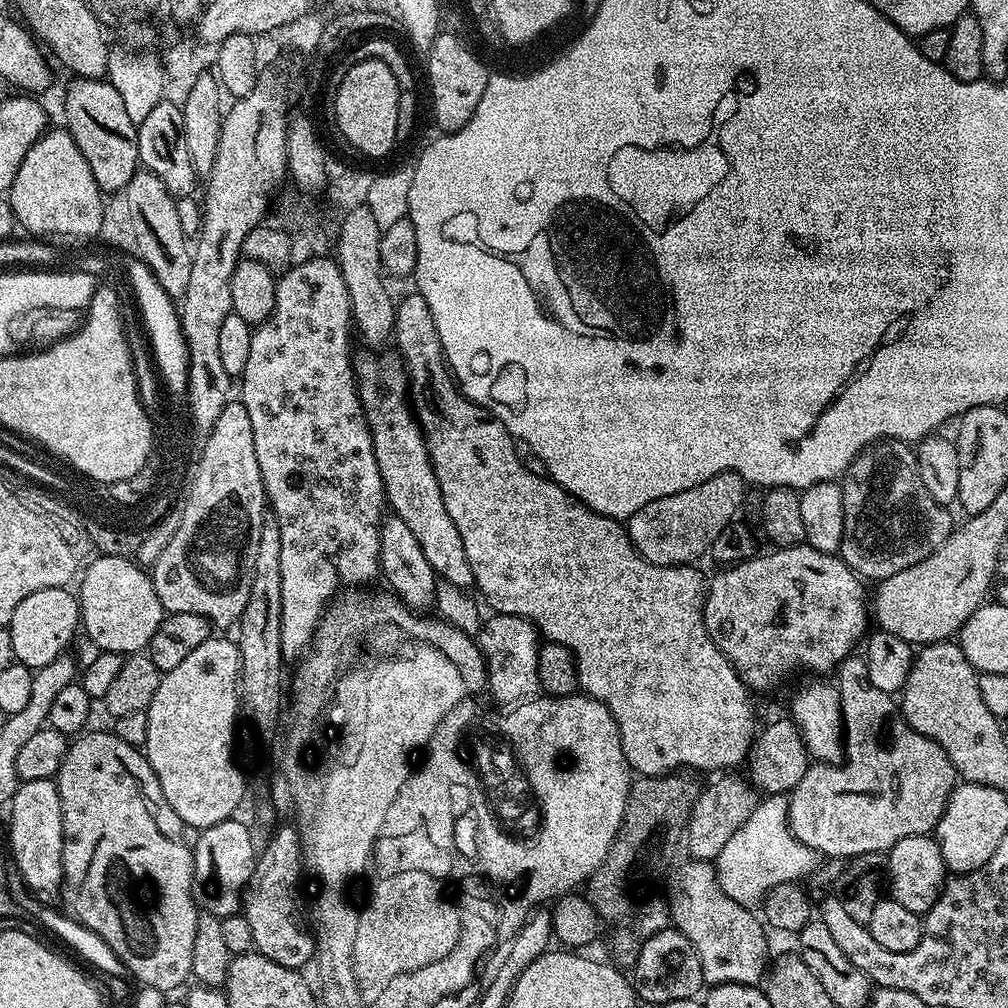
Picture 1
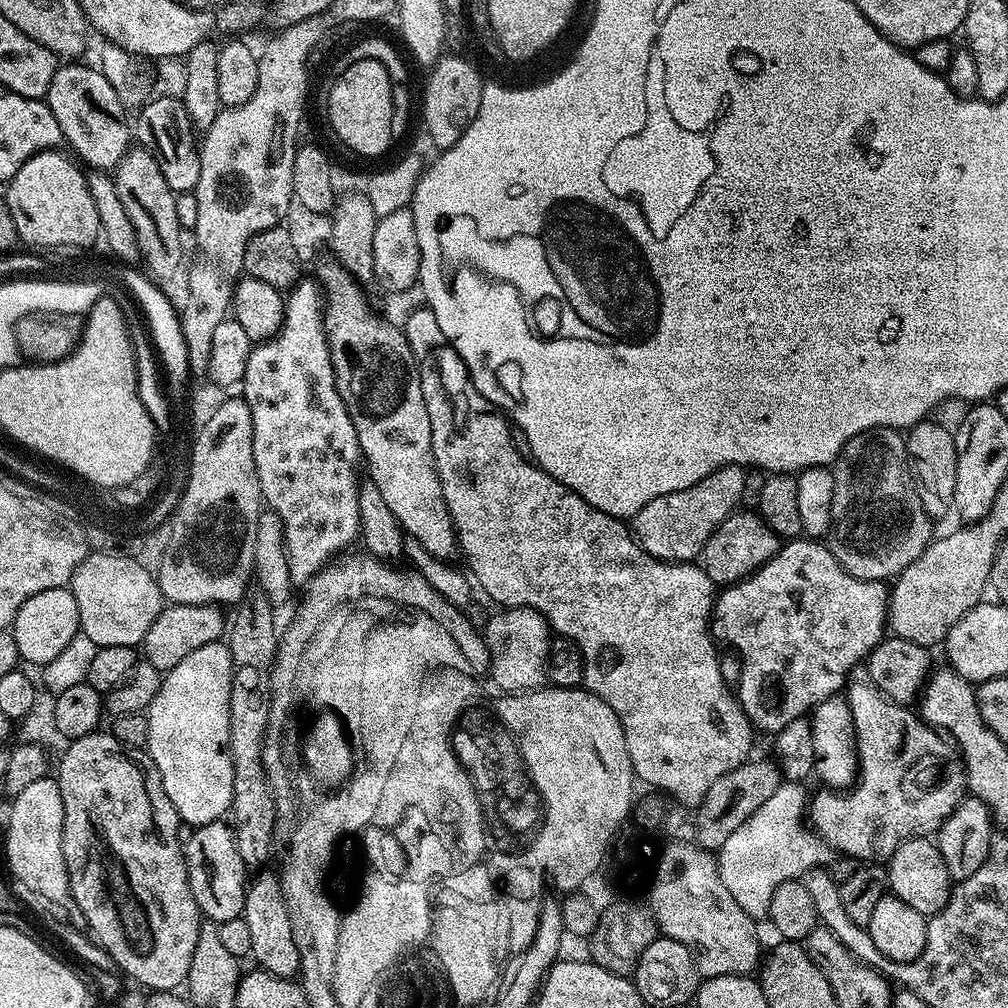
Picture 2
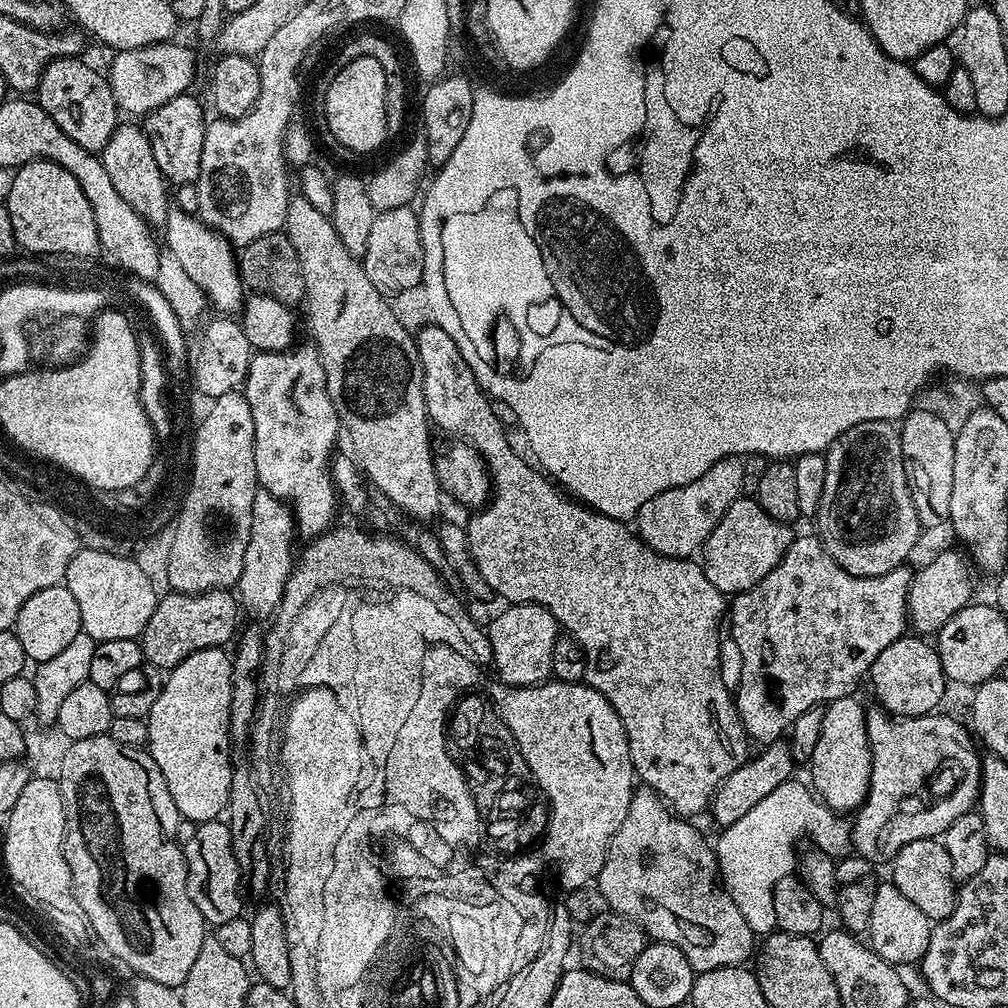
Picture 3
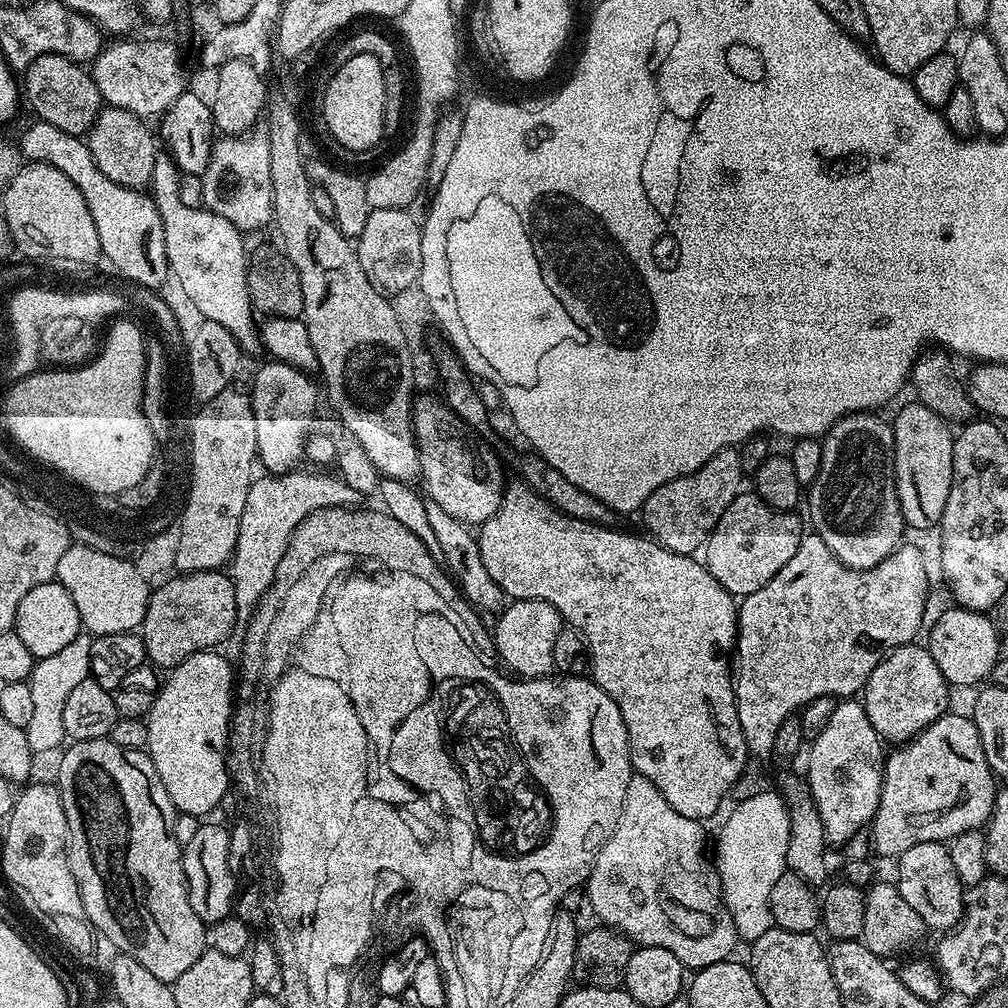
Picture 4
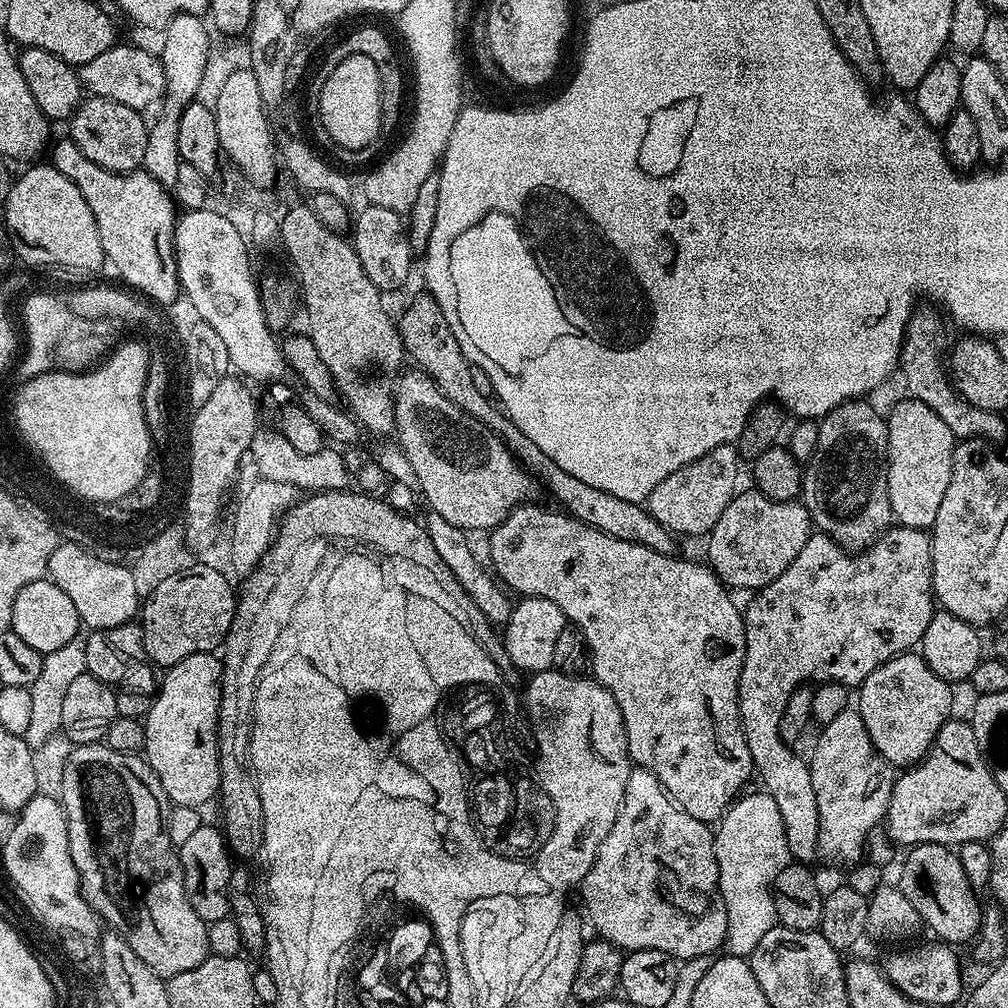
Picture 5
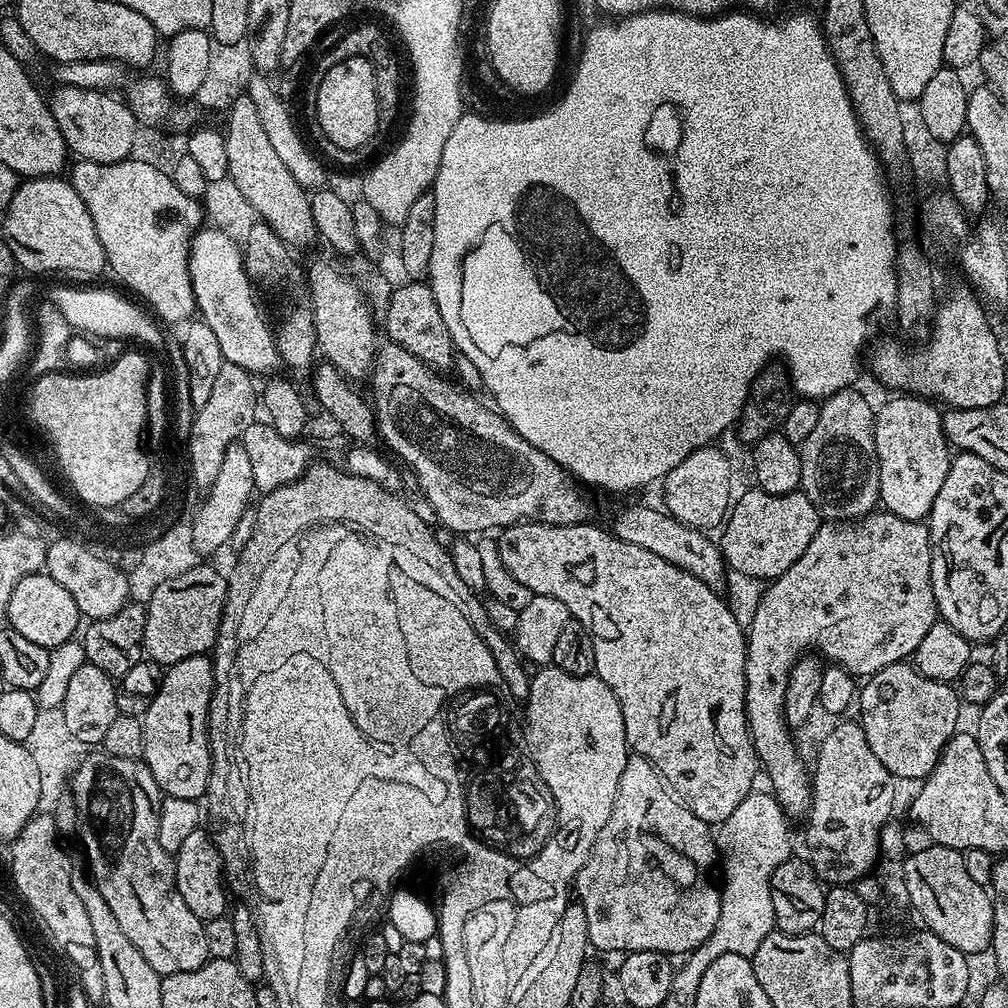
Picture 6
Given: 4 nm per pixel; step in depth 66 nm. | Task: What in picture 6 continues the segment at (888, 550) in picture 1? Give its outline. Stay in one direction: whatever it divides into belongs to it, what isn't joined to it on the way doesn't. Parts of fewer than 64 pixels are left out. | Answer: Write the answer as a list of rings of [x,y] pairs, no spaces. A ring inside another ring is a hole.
[[[855,387],[843,388],[828,396],[820,404],[818,423],[814,425],[814,431],[806,438],[806,442],[799,445],[800,465],[802,466],[802,478],[799,491],[814,502],[821,517],[828,522],[851,522],[868,515],[880,504],[880,471],[878,470],[878,458],[874,446],[874,426],[876,417],[873,405],[868,405],[868,400],[860,392],[855,392]]]

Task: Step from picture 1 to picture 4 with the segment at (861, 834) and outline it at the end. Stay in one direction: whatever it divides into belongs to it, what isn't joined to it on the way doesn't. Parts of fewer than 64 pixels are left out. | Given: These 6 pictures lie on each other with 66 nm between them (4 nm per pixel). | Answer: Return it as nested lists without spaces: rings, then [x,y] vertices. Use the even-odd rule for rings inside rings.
[[[955,710],[940,716],[903,746],[893,747],[884,761],[884,784],[876,816],[870,823],[871,847],[877,856],[899,856],[912,846],[926,842],[951,842],[958,834],[983,829],[992,816],[998,791],[997,777],[986,762],[982,738],[978,738],[971,715],[959,716]]]

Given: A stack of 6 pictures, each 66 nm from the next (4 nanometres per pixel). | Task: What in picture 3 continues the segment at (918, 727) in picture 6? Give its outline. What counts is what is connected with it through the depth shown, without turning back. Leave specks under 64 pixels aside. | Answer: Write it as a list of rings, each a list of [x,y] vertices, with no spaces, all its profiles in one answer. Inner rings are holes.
[[[916,634],[899,636],[882,650],[882,654],[878,654],[878,658],[874,658],[870,673],[872,688],[880,699],[877,700],[879,707],[893,717],[927,716],[939,709],[936,707],[944,696],[946,677],[935,647],[924,640],[927,639]]]

